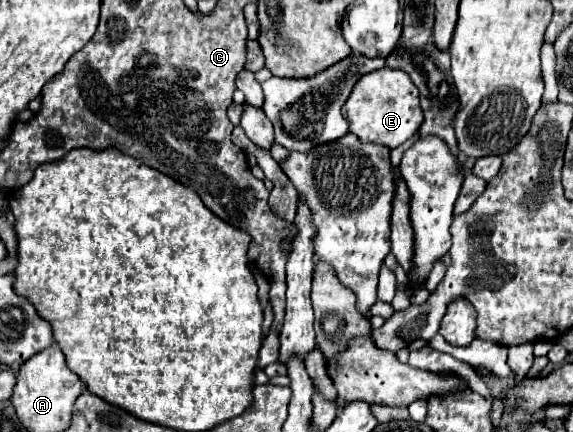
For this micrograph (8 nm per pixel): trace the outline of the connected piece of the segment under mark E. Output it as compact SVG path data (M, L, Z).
M380 68L358 80L350 98L344 106L344 116L350 124L350 132L356 134L362 142L382 144L386 148L396 148L408 138L412 138L422 124L420 110L420 92L410 80L410 76L402 70Z

